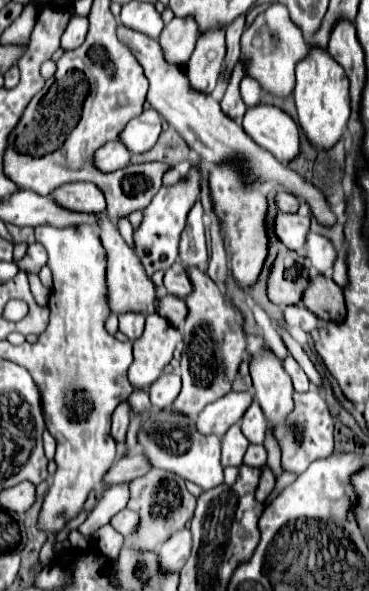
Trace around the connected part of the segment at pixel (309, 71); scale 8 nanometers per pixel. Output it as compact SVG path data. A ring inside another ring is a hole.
M310 46L308 56L296 64L296 86L294 86L294 100L298 110L298 124L306 132L308 140L316 148L332 148L340 136L342 128L348 122L352 112L350 106L350 80L344 74L344 68L328 56L328 50L322 46Z

